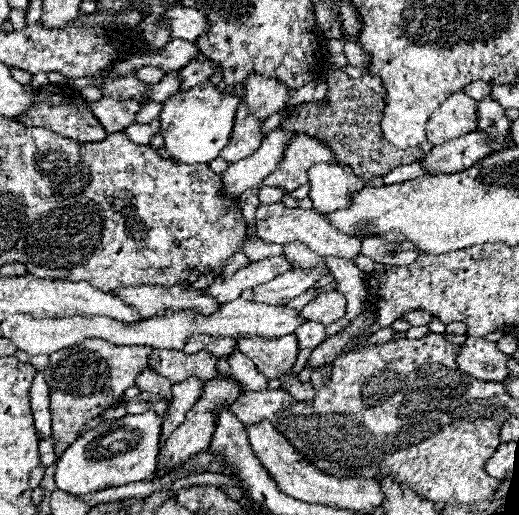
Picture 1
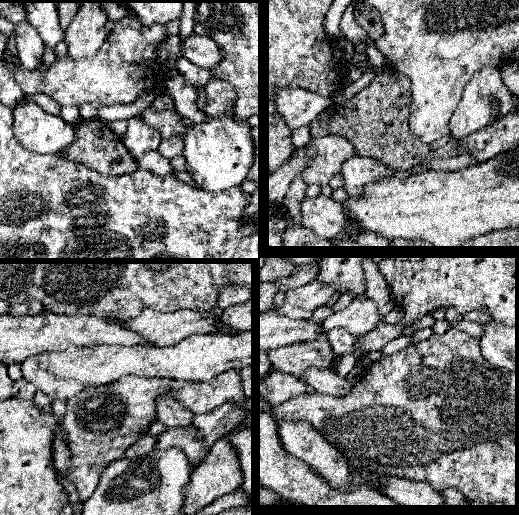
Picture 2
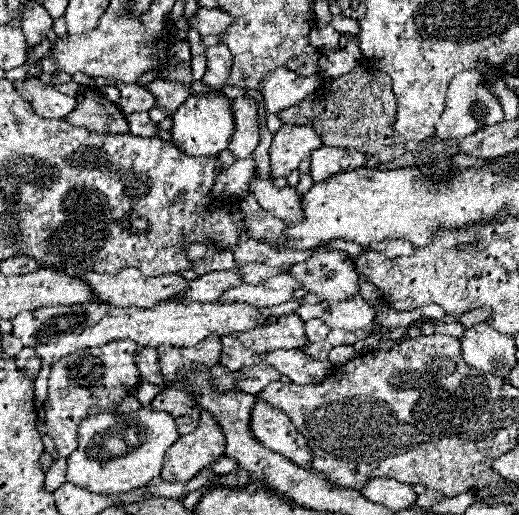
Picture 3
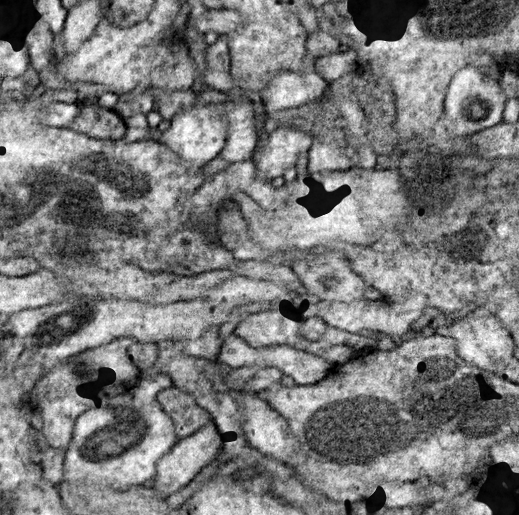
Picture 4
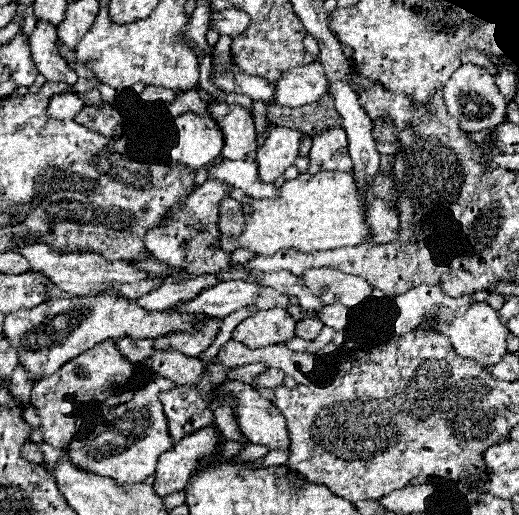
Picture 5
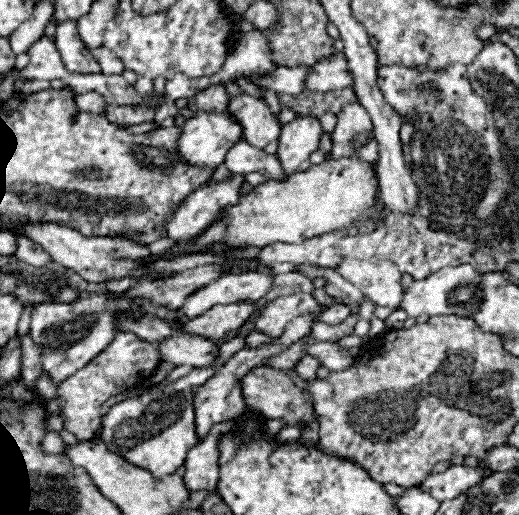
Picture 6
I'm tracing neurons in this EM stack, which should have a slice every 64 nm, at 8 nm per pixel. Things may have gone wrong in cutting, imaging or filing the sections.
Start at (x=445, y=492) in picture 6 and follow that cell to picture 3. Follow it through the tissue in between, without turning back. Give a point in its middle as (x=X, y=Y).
(x=382, y=491)

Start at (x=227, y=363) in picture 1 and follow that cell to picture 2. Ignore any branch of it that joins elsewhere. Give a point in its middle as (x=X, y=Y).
(x=278, y=388)

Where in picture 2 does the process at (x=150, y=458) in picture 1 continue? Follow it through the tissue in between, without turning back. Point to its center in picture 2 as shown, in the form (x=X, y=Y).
(x=134, y=494)

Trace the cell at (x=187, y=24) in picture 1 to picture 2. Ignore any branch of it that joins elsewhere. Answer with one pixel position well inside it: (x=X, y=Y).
(x=201, y=50)

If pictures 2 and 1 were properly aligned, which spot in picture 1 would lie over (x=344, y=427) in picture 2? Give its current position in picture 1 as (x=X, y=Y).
(x=300, y=429)

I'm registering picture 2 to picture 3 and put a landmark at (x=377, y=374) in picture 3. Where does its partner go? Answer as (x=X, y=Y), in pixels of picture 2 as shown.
(x=398, y=378)

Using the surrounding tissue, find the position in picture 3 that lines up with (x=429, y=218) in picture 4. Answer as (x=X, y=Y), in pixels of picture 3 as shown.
(x=435, y=216)

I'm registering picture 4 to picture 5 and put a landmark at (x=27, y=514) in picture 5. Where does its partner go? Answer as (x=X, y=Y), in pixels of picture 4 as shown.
(x=22, y=513)

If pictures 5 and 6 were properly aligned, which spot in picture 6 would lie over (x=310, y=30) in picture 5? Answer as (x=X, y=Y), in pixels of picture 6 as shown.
(x=333, y=17)

